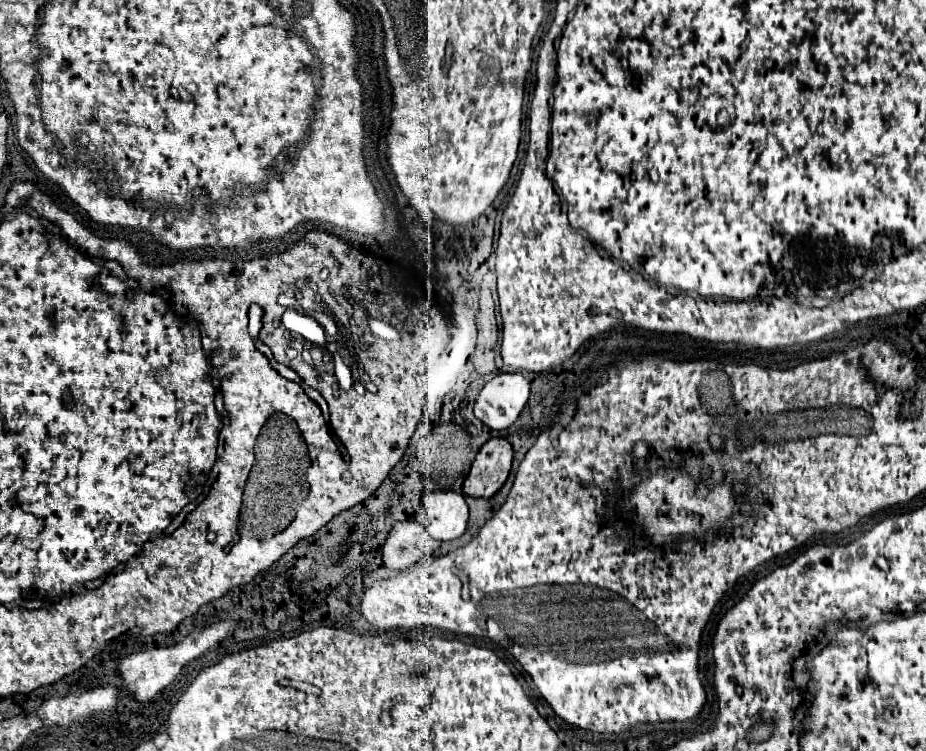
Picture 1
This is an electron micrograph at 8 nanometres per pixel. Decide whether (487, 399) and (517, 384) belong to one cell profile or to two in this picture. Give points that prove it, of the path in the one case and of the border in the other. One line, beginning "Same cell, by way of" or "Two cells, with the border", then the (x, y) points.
Same cell, by way of (502, 396)

